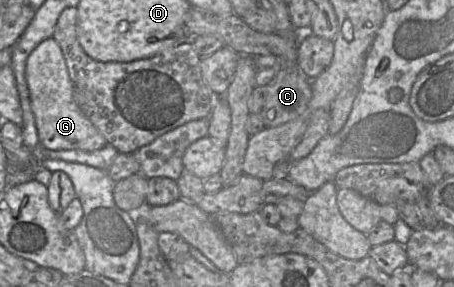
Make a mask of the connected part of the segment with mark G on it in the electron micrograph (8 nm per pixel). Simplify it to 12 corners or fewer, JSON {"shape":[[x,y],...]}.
{"shape":[[53,37],[28,56],[41,147],[109,144],[77,105]]}

